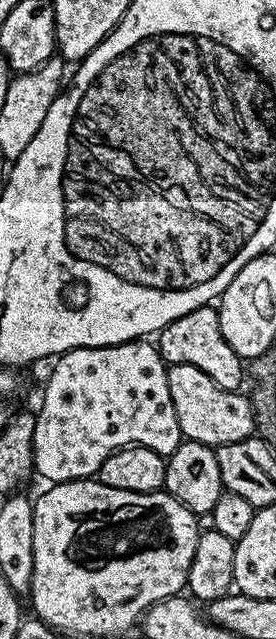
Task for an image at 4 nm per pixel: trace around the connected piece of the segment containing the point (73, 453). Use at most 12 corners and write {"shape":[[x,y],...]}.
{"shape":[[150,340],[70,349],[35,413],[35,473],[94,478],[184,436]]}

